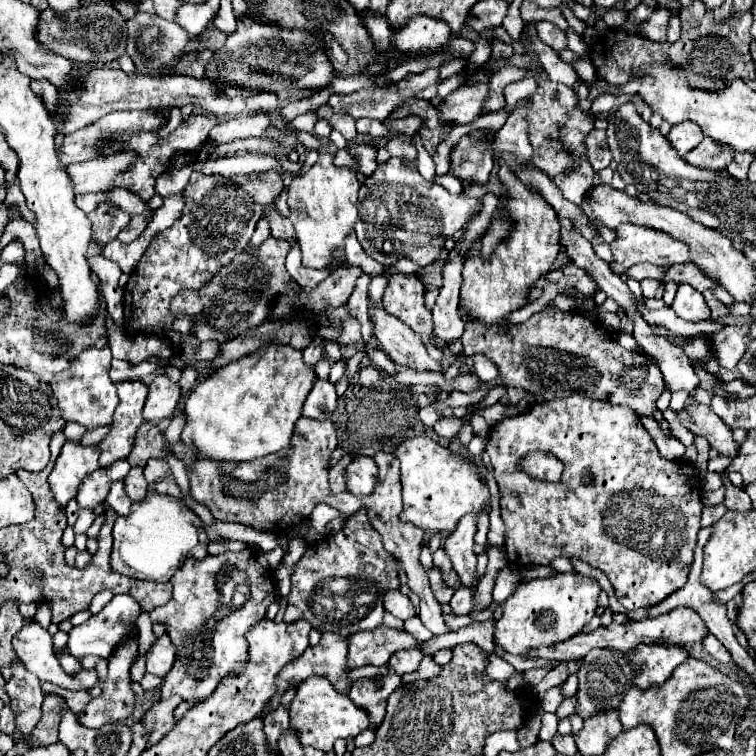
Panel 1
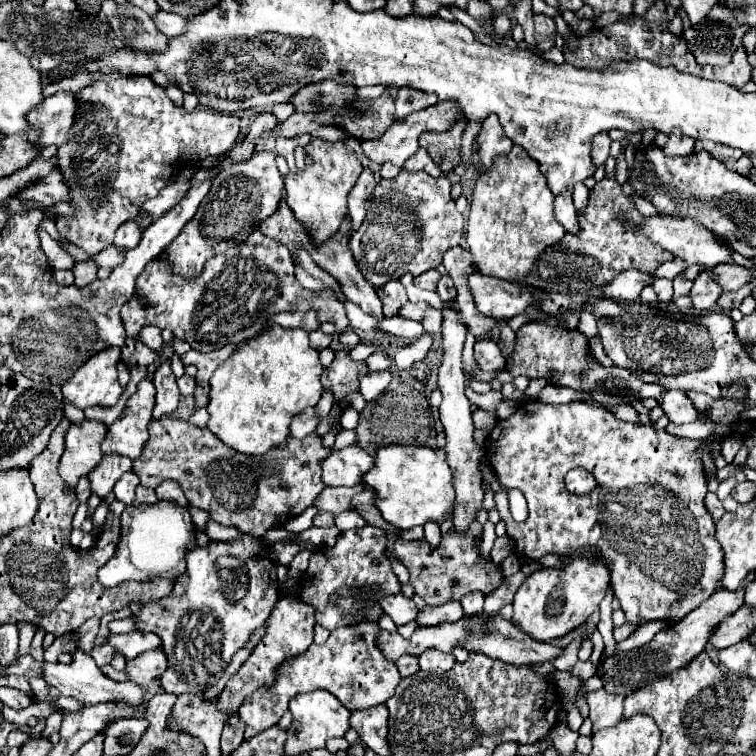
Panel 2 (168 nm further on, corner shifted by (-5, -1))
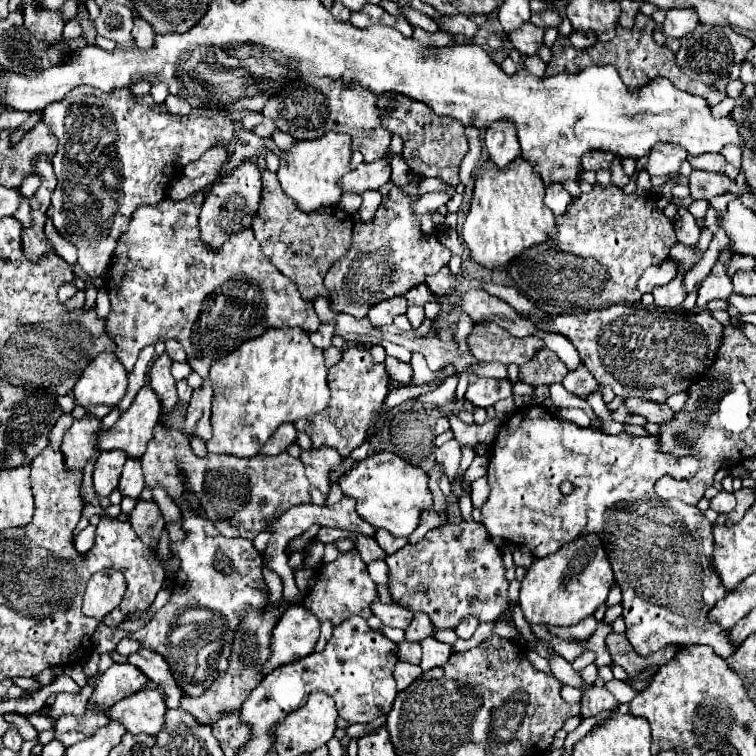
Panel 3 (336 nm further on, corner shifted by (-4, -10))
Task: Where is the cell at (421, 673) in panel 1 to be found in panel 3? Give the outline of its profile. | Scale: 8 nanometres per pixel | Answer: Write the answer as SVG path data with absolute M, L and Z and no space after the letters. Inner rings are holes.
M432 636L430 638L424 638L422 642L422 670L430 670L430 668L436 668L436 666L444 666L450 658L450 646L448 644L442 644L438 640L434 640Z

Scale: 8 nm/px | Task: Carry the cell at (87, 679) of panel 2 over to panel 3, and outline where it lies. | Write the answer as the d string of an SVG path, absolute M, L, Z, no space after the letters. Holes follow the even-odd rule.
M144 688L112 706L108 716L120 720L132 734L156 736L164 726L166 710L164 694L156 688Z

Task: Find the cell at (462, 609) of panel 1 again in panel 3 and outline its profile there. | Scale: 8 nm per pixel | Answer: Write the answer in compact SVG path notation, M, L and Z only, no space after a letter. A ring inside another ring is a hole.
M414 614L414 620L410 622L410 626L404 630L404 638L408 642L420 642L424 640L426 636L432 636L432 622L426 614Z

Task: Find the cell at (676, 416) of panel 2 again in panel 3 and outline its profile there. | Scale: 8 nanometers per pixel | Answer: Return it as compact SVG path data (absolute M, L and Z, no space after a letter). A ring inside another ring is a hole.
M628 398L624 400L624 406L628 408L630 414L638 414L642 418L646 418L648 422L668 422L674 412L666 406L666 404L658 404L658 402L650 402L650 400L642 400L642 398Z

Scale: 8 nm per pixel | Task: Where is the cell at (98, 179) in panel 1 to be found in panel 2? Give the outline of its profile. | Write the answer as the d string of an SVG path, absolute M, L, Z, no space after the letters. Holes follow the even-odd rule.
M55 169L53 173L43 177L39 183L35 183L31 189L23 191L19 195L19 199L37 203L39 207L43 205L43 209L53 217L55 213L49 207L59 201L71 201L71 191L67 189L67 183L63 181L63 173L59 169Z

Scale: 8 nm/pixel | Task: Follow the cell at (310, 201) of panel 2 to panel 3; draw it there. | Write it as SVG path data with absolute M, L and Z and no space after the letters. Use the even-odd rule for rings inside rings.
M328 132L322 138L300 140L288 150L280 150L280 166L278 166L278 182L286 196L294 200L294 204L302 206L306 212L314 212L324 206L336 206L342 196L342 188L336 184L346 172L350 172L350 136L340 132Z

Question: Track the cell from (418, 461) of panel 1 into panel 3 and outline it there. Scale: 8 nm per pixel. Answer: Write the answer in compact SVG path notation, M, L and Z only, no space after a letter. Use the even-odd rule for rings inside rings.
M378 452L356 462L338 478L344 496L356 500L356 512L374 528L384 528L394 536L410 536L420 522L420 510L432 506L428 474L392 452Z

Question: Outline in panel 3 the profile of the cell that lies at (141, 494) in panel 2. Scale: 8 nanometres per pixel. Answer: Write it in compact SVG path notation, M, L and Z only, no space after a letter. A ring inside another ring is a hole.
M138 500L134 512L130 514L130 524L134 528L134 532L138 534L138 538L152 550L156 550L162 528L164 528L164 518L158 510L156 502L144 502Z

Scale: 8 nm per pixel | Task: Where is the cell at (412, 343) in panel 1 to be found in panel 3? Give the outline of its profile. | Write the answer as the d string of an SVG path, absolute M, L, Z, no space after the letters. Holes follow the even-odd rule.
M262 168L262 206L254 214L252 230L262 246L264 256L290 280L296 282L304 300L314 296L328 296L324 288L324 274L334 260L342 258L352 242L352 216L340 208L326 208L322 212L306 214L282 190L274 172Z

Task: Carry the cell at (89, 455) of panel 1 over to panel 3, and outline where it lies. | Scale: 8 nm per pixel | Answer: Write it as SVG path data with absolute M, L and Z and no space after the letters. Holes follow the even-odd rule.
M84 416L82 420L74 420L74 424L66 430L64 440L62 440L62 452L66 458L66 464L70 468L84 468L90 456L94 456L94 434L100 428L100 420L94 416Z

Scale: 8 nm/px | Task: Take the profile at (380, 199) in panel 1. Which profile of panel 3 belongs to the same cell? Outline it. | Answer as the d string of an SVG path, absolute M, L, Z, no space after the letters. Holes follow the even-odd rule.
M394 186L390 194L382 198L372 222L354 224L350 250L334 262L324 276L324 286L332 292L328 300L334 314L342 312L360 320L374 304L394 294L406 294L410 288L422 284L428 274L436 274L450 262L452 254L440 244L430 214L412 214L410 206L414 200L416 198L404 196L402 190Z

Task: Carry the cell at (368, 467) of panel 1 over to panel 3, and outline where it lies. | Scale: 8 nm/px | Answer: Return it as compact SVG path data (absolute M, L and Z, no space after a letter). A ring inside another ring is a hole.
M314 448L314 450L302 450L300 460L306 468L306 478L312 486L322 490L322 494L330 494L330 468L336 466L342 458L334 448Z

